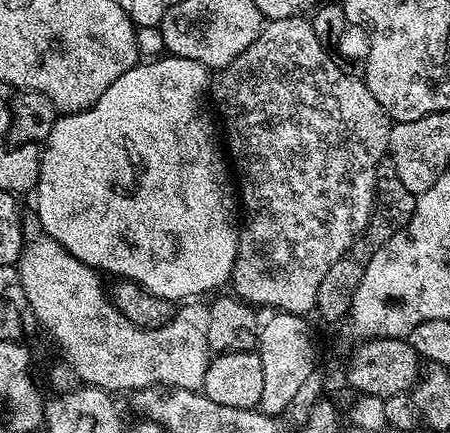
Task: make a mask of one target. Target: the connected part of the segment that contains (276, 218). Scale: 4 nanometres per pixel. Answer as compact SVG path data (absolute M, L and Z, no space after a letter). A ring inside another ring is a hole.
M294 16L291 18L274 18L272 20L266 21L264 23L261 35L258 36L256 40L251 44L251 48L247 48L240 54L231 65L226 66L224 70L220 71L215 78L215 89L211 94L211 102L217 110L221 113L221 118L225 121L225 138L224 141L227 143L227 154L231 159L232 165L235 167L236 177L239 179L239 202L243 207L243 225L239 230L239 237L237 239L237 255L235 256L235 264L233 265L233 277L231 279L231 286L234 286L236 297L245 299L246 302L252 304L254 307L262 308L261 306L270 306L270 311L273 312L284 312L287 314L297 314L297 315L308 315L308 310L311 311L317 305L317 297L319 296L319 286L323 282L323 278L326 276L329 270L333 269L333 266L337 264L338 261L344 259L346 255L350 253L353 248L353 234L358 232L363 232L370 225L369 217L373 214L373 206L375 207L375 199L377 197L377 172L379 167L386 161L387 155L389 154L389 132L391 127L391 119L389 113L384 110L379 104L379 100L375 100L375 96L371 96L371 92L367 88L364 77L358 76L357 78L353 74L348 74L343 67L337 66L337 62L333 59L334 55L323 48L323 44L319 44L319 36L315 36L313 31L313 23L308 17L305 16ZM257 235L261 235L261 240L269 240L269 244L259 244L256 246L254 244L254 238Z

